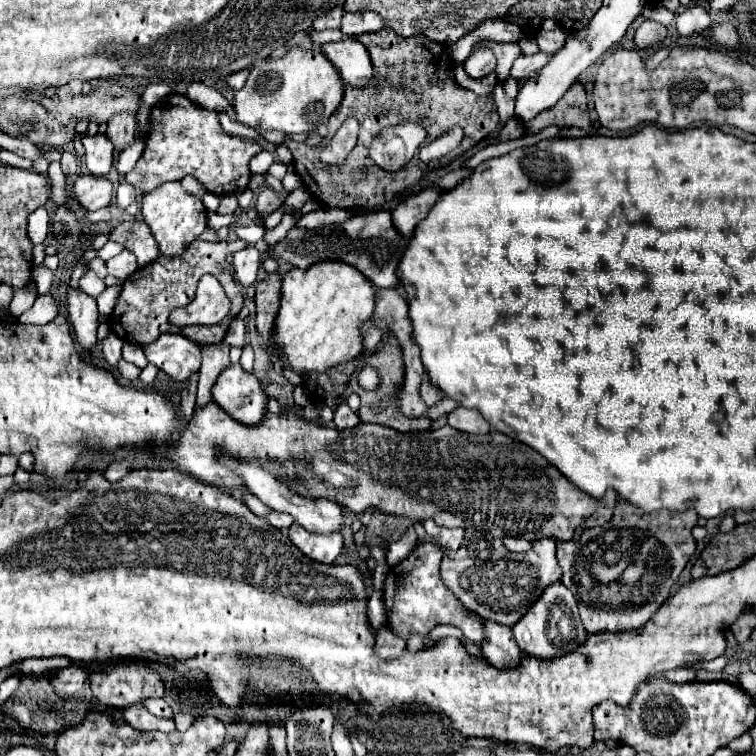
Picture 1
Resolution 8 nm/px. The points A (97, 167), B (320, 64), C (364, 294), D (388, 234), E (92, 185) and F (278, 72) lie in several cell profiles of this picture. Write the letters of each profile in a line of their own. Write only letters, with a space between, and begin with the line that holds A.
A
B F
C
D
E

